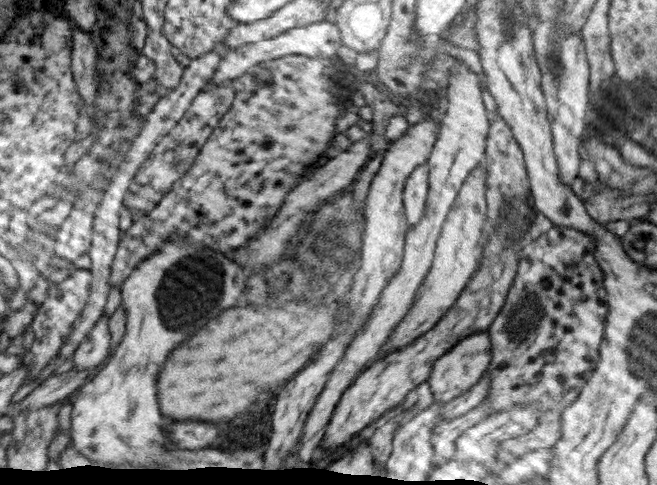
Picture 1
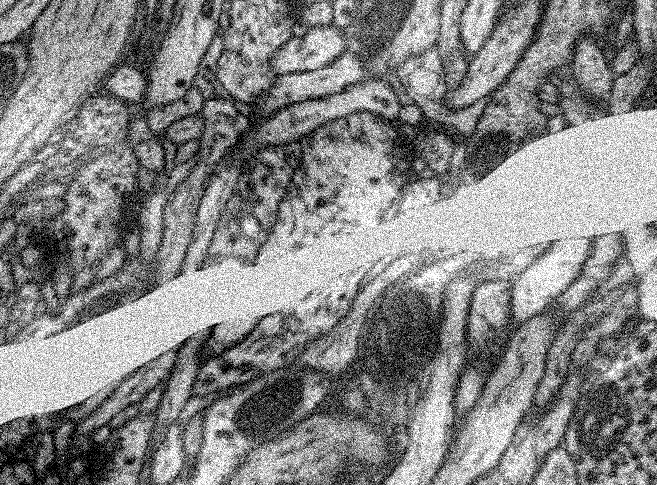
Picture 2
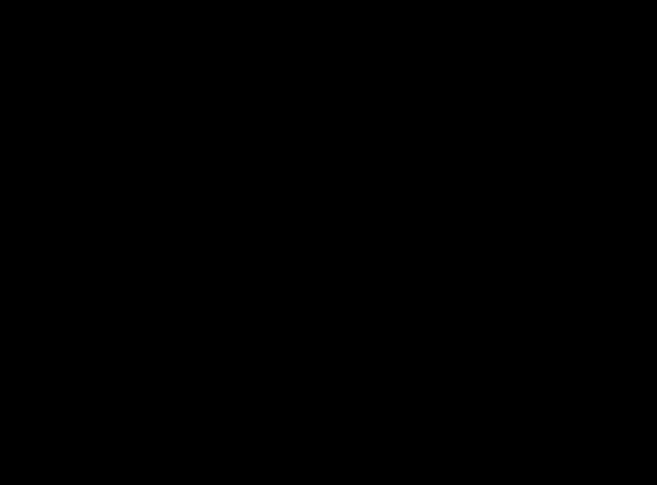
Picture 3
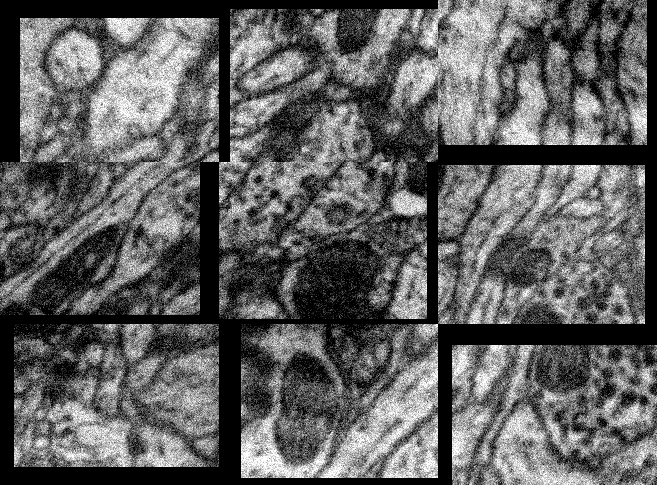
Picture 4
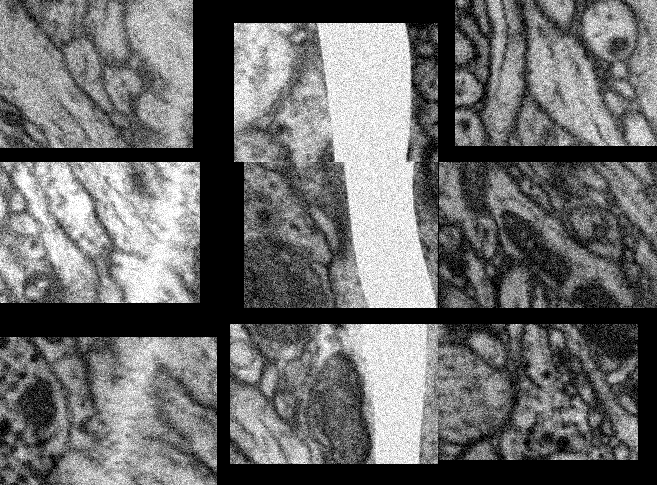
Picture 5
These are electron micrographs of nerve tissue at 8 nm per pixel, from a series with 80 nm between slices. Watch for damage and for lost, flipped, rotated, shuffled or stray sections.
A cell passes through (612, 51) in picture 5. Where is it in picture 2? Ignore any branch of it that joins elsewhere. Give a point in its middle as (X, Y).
(124, 82)

